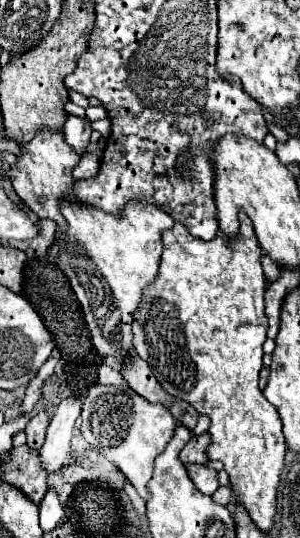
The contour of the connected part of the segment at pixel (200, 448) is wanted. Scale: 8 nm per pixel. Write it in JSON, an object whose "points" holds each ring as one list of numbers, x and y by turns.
{"points":[[203,433,203,435,193,435,189,439,189,443,181,449,179,453,179,459,189,465,189,463,207,463,209,457,207,457,207,445,209,445,209,435]]}

